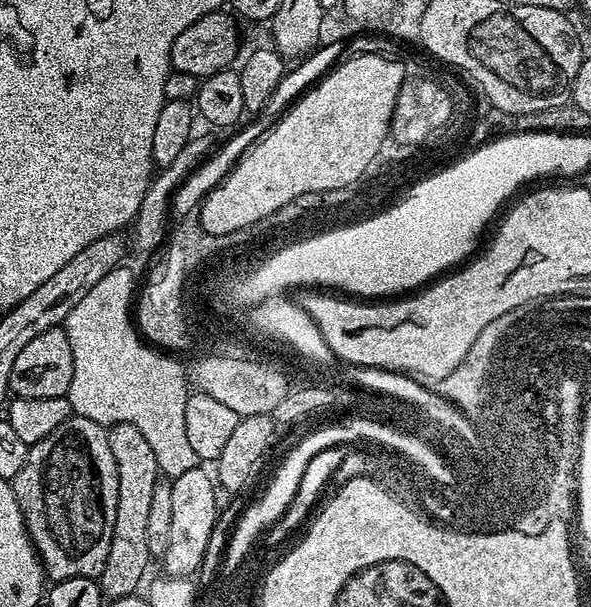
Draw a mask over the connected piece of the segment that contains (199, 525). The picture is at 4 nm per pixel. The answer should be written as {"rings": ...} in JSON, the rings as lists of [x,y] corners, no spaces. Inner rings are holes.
{"rings":[[[197,467],[178,475],[171,482],[171,522],[169,543],[162,558],[163,572],[170,577],[193,576],[192,572],[204,561],[208,553],[208,544],[212,541],[212,532],[216,529],[216,493],[218,485],[213,474]]]}

